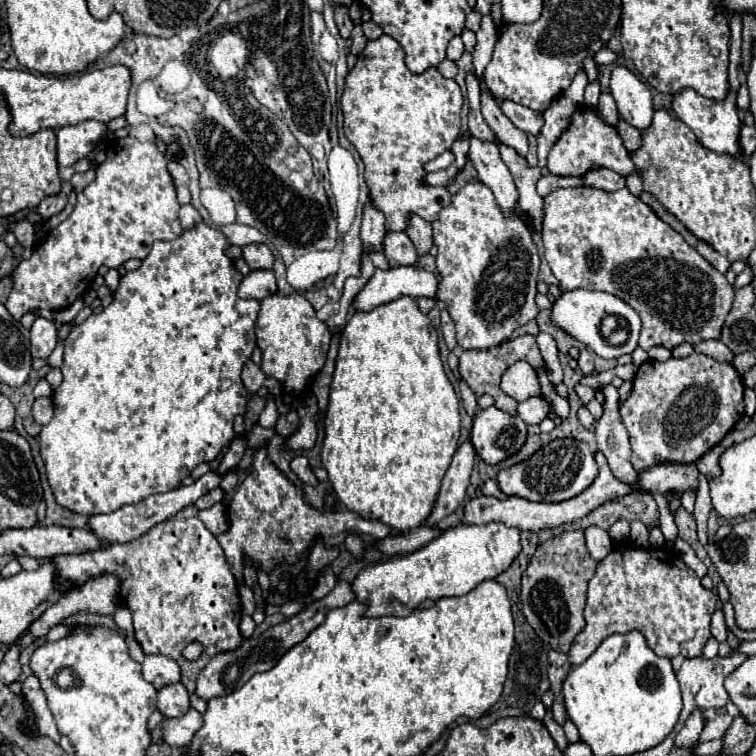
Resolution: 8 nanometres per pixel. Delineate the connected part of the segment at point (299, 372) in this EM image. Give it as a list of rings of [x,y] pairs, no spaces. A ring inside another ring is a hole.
[[[294,292],[290,296],[272,294],[260,302],[256,340],[262,350],[260,366],[264,374],[280,380],[288,392],[302,394],[324,366],[332,334],[326,324],[316,318],[316,310],[312,308],[312,304],[302,294]]]

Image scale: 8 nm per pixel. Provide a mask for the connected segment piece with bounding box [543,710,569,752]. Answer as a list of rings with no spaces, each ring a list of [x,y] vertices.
[[[546,710],[546,714],[543,719],[543,724],[546,724],[546,728],[550,732],[550,735],[555,741],[558,749],[563,752],[567,748],[569,743],[565,736],[563,726],[560,726],[554,721],[552,710]]]

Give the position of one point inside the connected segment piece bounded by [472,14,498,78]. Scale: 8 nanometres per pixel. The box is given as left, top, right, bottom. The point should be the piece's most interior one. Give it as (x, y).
(486, 37)

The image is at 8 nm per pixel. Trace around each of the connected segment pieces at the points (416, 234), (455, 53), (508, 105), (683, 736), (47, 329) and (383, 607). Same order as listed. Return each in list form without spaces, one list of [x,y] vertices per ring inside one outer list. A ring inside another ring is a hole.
[[[410,216],[406,234],[414,242],[418,256],[426,256],[428,250],[432,248],[432,226],[420,216]]]
[[[454,36],[454,38],[450,40],[450,44],[448,44],[448,58],[450,58],[450,60],[458,60],[458,58],[462,56],[462,52],[464,52],[462,38],[460,38],[460,36]]]
[[[502,100],[500,106],[502,106],[502,112],[512,120],[512,124],[516,128],[520,128],[528,134],[534,134],[534,136],[540,132],[542,124],[544,124],[544,118],[540,112],[534,112],[522,104],[512,102],[512,100]]]
[[[694,710],[690,714],[690,718],[686,720],[684,728],[680,730],[680,734],[676,736],[676,746],[678,748],[692,748],[696,742],[698,742],[698,736],[704,728],[704,718],[702,718],[702,712],[700,710]]]
[[[38,316],[30,328],[30,352],[34,358],[46,360],[58,344],[54,322]]]
[[[502,522],[484,526],[460,524],[448,528],[428,546],[382,564],[368,566],[352,582],[356,600],[366,606],[366,616],[406,616],[414,612],[426,598],[440,600],[446,596],[462,596],[488,578],[502,574],[520,554],[520,530],[506,528]]]

